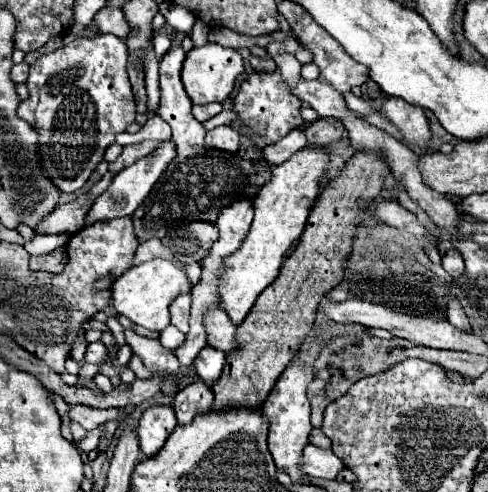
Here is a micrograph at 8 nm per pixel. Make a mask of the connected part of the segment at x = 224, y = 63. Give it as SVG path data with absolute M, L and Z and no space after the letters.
M206 43L202 47L194 47L186 55L186 61L184 61L184 67L182 67L182 83L186 87L188 97L194 103L200 103L200 105L212 103L212 101L222 103L234 91L236 79L244 73L244 69L246 69L244 59L236 49L228 49L228 47L222 47L222 45L216 45L216 43Z

